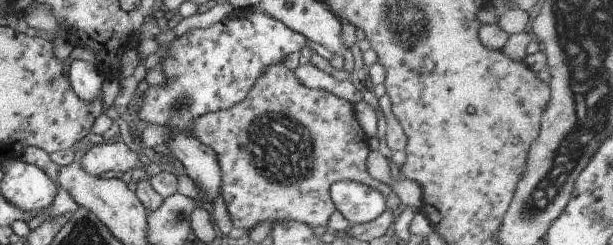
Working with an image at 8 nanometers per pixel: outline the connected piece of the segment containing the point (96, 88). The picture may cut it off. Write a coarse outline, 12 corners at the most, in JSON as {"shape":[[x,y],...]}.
{"shape":[[73,59],[67,72],[81,100],[102,91],[104,76],[95,65]]}

